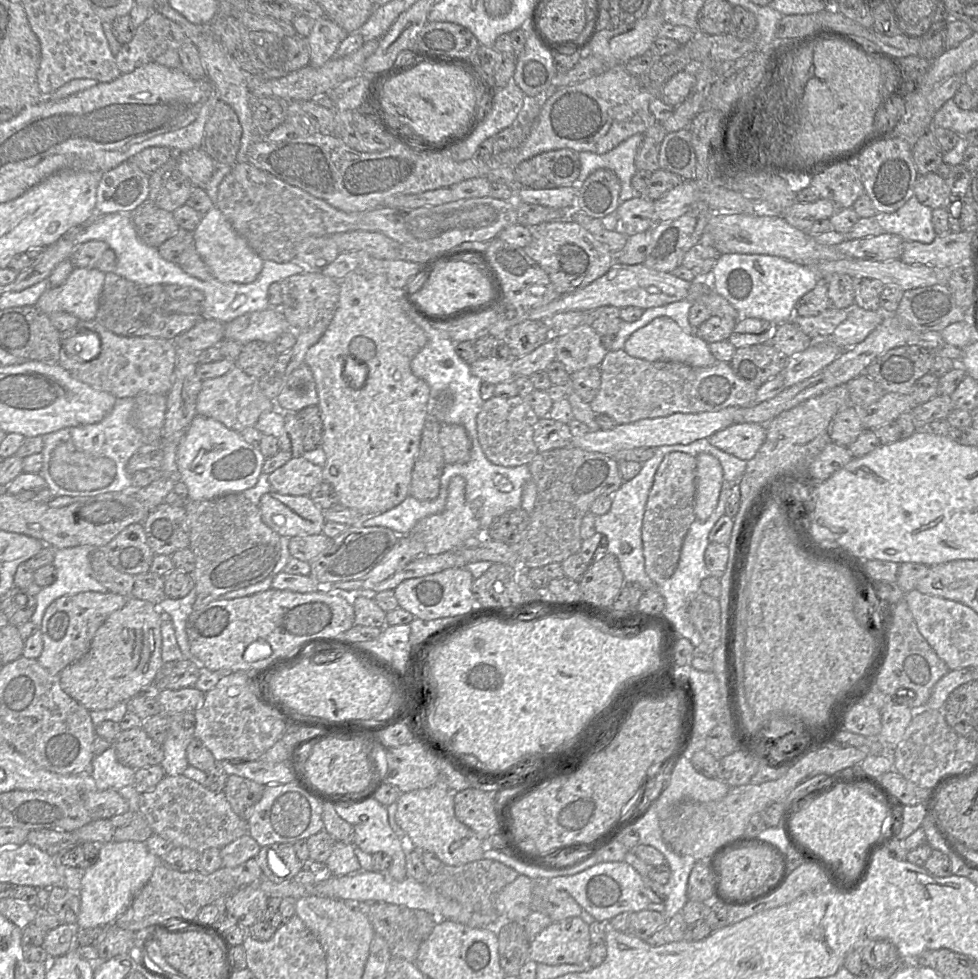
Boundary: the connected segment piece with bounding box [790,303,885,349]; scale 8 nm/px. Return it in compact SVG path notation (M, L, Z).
M854 303L844 309L830 306L816 316L794 314L790 321L808 335L813 344L833 344L849 349L864 341L881 324L884 316L881 310L865 310Z

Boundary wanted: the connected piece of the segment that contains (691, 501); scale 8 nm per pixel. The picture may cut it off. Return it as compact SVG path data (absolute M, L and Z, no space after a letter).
M671 452L660 463L650 489L642 523L645 571L655 584L662 584L676 570L683 540L695 521L696 458Z

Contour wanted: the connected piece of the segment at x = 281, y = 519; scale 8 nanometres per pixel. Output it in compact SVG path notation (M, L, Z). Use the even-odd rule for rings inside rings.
M264 494L259 503L263 522L280 536L317 535L326 523L323 510L308 496Z

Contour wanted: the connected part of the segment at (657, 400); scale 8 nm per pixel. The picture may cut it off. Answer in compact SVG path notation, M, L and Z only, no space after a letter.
M623 349L609 351L599 366L601 372L600 388L590 402L595 414L605 414L617 425L629 424L642 419L666 417L675 413L714 412L727 407L750 407L755 403L757 387L738 378L729 363L716 361L710 367L693 367L681 362L650 362L629 356Z

